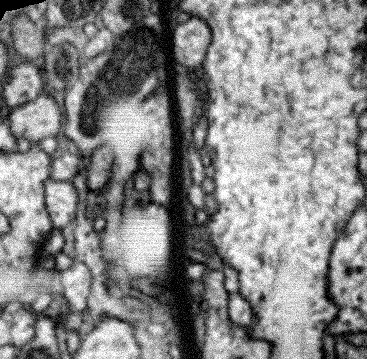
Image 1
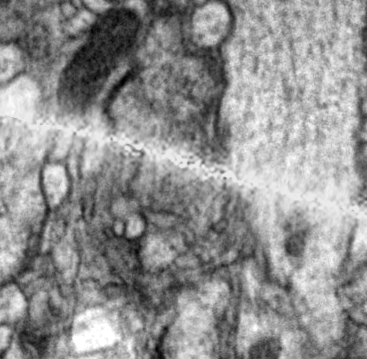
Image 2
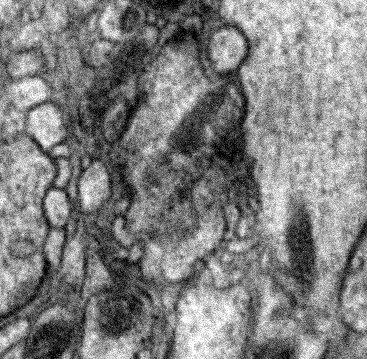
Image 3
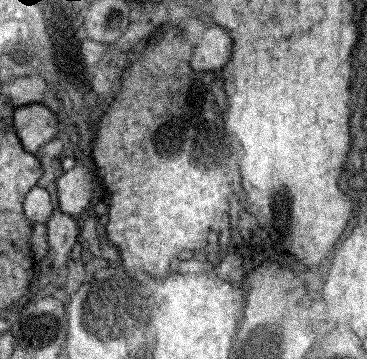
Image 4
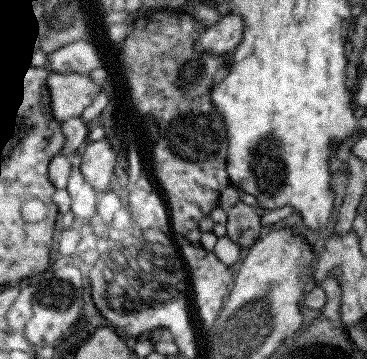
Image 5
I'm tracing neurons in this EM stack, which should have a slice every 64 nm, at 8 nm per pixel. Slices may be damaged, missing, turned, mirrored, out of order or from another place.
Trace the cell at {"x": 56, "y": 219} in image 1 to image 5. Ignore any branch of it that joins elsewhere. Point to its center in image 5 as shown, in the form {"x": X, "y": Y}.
{"x": 59, "y": 172}

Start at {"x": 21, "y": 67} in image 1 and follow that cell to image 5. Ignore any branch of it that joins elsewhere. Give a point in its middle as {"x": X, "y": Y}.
{"x": 77, "y": 57}

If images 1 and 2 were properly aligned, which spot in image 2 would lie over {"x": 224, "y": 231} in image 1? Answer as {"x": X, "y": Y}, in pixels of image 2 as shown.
{"x": 255, "y": 215}

